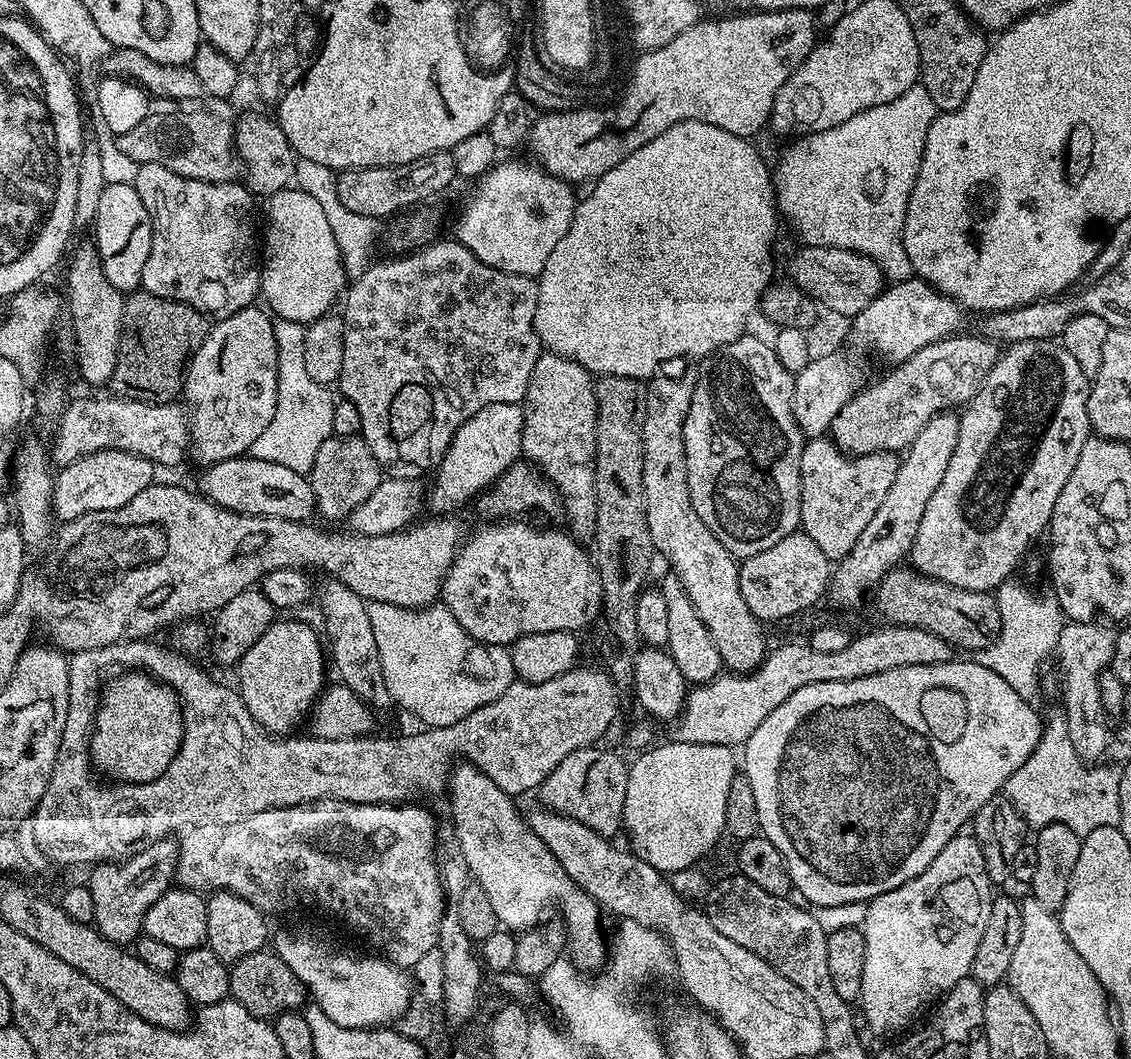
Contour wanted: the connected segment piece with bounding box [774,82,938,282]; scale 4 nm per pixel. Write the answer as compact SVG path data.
M918 82L910 86L906 94L898 94L894 102L870 106L870 110L862 110L862 114L846 118L842 126L793 139L780 161L774 164L774 187L779 215L788 219L789 226L801 240L799 243L810 248L826 246L857 252L878 262L889 281L909 279L913 270L904 245L904 219L916 171L922 162L926 134L937 115L930 94L926 94L924 85Z

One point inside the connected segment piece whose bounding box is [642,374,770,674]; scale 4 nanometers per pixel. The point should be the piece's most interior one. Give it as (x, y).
(710, 575)

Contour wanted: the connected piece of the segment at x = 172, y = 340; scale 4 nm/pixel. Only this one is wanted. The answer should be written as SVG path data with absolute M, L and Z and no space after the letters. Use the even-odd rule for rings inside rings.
M143 290L124 297L122 334L110 388L126 400L170 404L183 393L188 361L208 336L209 317L194 306L170 298L158 298Z

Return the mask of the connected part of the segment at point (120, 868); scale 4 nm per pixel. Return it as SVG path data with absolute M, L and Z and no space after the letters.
M165 838L146 847L149 848L134 853L129 860L95 865L86 880L86 887L94 898L92 924L97 932L114 944L128 946L141 935L150 906L154 906L154 902L168 891L170 881L176 875L178 844L175 839Z

